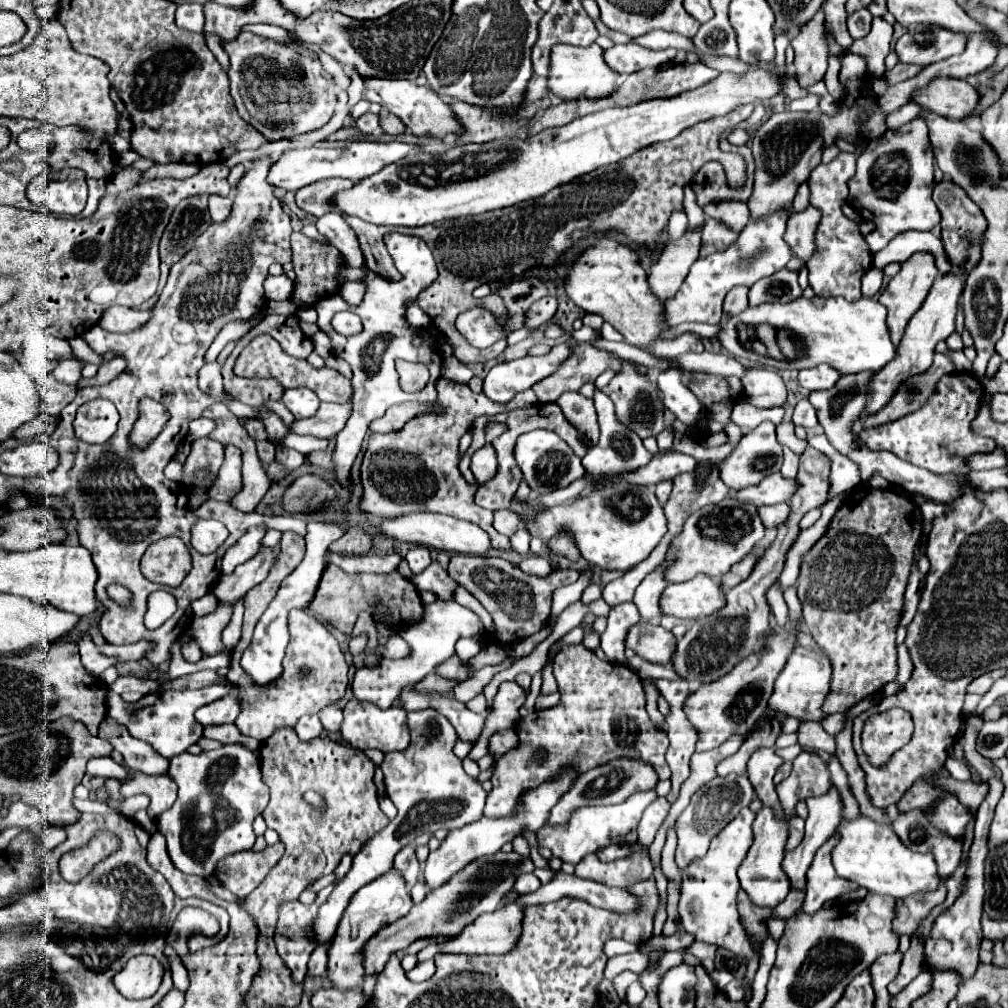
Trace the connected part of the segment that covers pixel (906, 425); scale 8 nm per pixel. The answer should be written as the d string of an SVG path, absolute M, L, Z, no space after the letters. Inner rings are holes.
M952 373L940 379L938 393L918 411L886 423L882 427L864 429L860 439L866 443L868 449L888 449L890 453L898 455L900 459L924 467L936 475L954 473L968 479L968 457L974 453L992 453L996 443L988 437L978 437L970 431L970 421L974 419L976 411L980 409L980 399L984 395L982 383L968 375L968 373Z

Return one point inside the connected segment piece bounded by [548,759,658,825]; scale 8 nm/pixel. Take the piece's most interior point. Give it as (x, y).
(611, 783)

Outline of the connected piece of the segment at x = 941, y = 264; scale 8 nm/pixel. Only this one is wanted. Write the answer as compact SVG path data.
M904 231L896 235L882 251L874 253L872 267L874 269L884 269L888 263L904 263L908 257L912 257L918 251L928 251L930 255L936 257L936 267L944 275L952 269L948 255L942 247L940 237L934 231Z

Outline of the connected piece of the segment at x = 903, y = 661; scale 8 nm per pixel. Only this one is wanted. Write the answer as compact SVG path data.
M904 645L898 647L898 675L894 679L894 683L898 685L904 685L908 679L910 679L910 673L912 673L912 661L908 657L908 651Z

